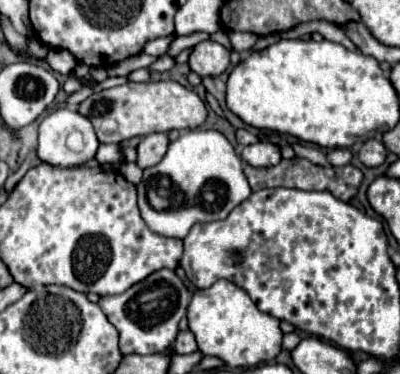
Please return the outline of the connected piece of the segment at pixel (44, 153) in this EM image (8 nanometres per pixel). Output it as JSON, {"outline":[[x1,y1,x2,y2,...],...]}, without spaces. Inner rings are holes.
{"outline":[[59,107,53,113,49,113,41,125,39,125,39,147,37,147,37,157,49,165,55,167,71,167,71,165,83,165,89,159,95,157,95,151,99,147,99,141,95,137,93,125,87,117,83,117,77,111,71,111,67,107],[71,135,77,135,79,143,69,147,67,139,71,139]]}

